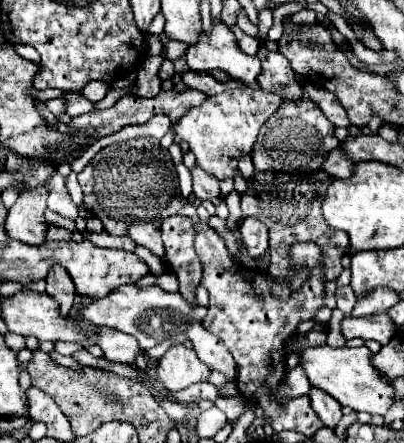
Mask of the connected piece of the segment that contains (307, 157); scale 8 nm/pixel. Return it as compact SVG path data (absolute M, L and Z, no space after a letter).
M314 101L282 103L280 109L262 125L256 147L254 147L254 167L256 171L276 171L276 173L312 173L318 169L318 161L324 163L326 155L336 149L340 141L334 137L334 125L324 117Z

